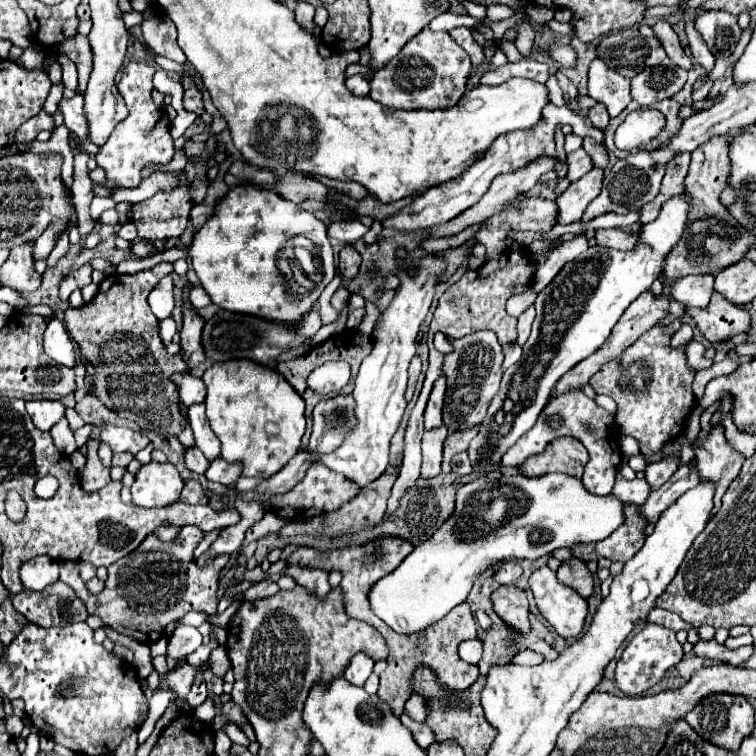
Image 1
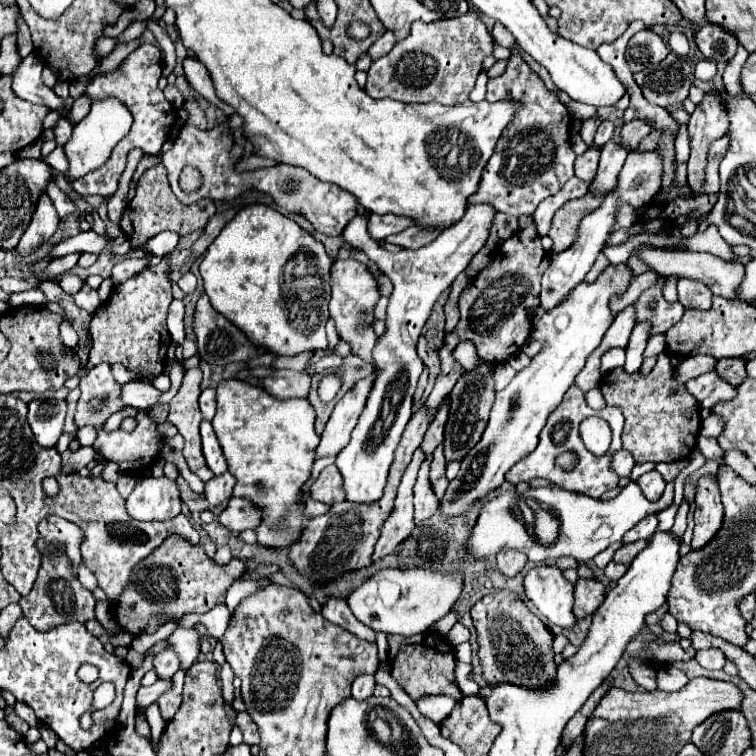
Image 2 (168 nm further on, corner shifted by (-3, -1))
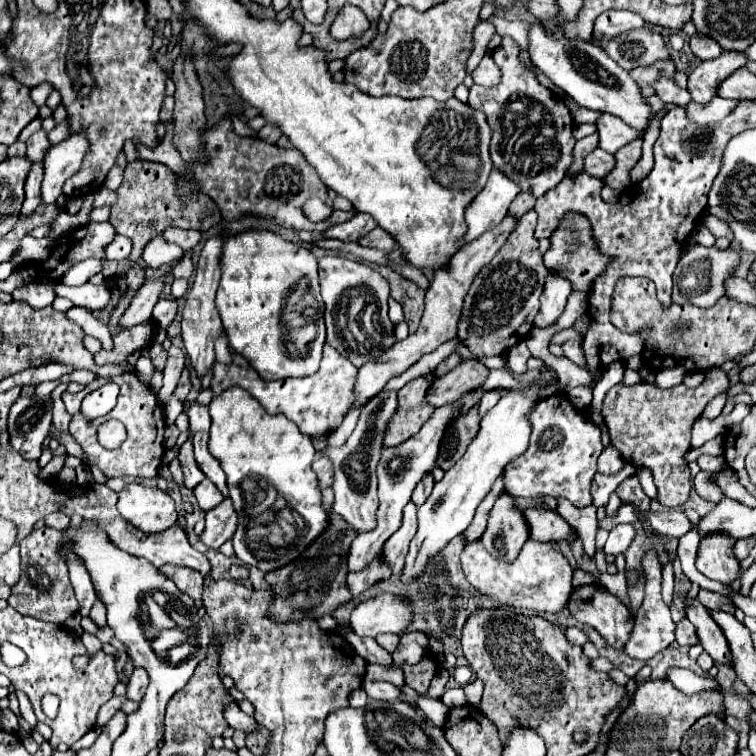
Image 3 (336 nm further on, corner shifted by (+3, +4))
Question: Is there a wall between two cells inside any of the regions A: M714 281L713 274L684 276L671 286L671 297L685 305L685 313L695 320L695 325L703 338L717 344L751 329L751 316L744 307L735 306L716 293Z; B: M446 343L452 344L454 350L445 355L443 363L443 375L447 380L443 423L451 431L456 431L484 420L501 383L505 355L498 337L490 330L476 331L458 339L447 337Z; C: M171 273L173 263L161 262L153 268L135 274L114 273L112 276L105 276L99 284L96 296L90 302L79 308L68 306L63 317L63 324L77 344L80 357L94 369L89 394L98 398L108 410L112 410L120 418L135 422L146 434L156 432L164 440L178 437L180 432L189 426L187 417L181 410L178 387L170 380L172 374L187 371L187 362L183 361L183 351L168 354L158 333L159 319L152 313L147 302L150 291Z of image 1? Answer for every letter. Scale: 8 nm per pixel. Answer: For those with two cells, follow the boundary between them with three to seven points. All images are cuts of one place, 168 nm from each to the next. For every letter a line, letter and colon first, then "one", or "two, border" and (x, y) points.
A: two, border (714, 290), (706, 306), (702, 308), (685, 307)
B: one
C: one

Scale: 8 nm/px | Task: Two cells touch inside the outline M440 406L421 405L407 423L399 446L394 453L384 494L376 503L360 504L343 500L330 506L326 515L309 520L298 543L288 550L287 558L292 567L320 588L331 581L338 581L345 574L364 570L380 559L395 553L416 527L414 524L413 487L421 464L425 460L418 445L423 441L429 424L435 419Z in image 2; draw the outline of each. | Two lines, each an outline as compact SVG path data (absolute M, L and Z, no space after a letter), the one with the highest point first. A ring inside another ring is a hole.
M425 404L421 405L409 419L403 430L399 446L394 453L392 467L389 470L381 499L370 504L352 503L343 500L342 503L330 506L326 515L315 517L306 524L301 539L288 550L287 558L292 567L311 581L313 587L323 587L331 581L338 581L345 574L364 570L371 566L372 554L377 540L379 540L381 528L395 508L395 498L403 472L411 462L414 451L423 441L429 424L435 419L438 409L440 409L440 406L430 408Z
M419 449L414 451L413 458L401 478L395 498L395 508L381 528L379 540L377 540L372 554L372 564L395 553L395 550L411 536L413 528L416 527L414 524L413 487L424 460L423 451Z

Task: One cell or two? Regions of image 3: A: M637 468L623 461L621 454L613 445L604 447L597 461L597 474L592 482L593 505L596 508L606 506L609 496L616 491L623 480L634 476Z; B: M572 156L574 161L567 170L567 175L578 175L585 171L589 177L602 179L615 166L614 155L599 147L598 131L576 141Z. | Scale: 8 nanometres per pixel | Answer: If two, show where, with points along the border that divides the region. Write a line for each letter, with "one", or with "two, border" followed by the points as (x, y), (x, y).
A: two, border (625, 462), (617, 473), (603, 474), (598, 471)
B: two, border (598, 147), (593, 149), (582, 160), (584, 170)

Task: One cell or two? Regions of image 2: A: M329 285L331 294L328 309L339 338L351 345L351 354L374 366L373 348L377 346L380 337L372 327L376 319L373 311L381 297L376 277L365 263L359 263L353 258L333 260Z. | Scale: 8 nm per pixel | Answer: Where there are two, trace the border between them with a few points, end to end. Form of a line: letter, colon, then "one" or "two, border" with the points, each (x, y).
A: one

